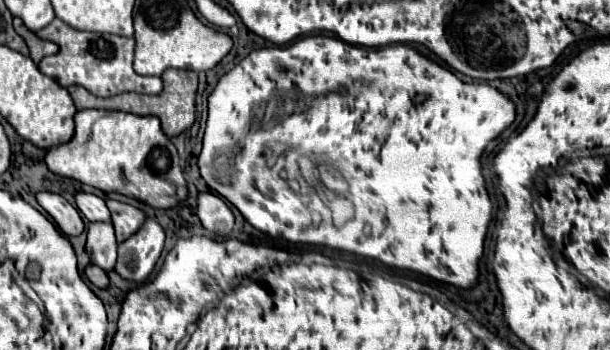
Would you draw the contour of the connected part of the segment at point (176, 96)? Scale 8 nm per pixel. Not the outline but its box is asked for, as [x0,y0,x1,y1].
[67,69,197,137]

